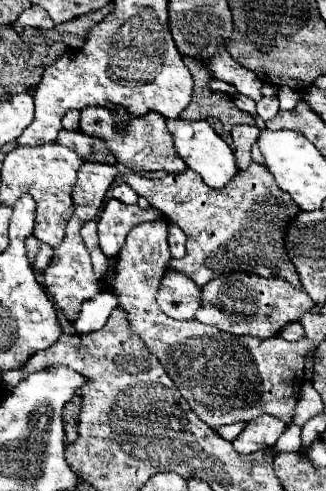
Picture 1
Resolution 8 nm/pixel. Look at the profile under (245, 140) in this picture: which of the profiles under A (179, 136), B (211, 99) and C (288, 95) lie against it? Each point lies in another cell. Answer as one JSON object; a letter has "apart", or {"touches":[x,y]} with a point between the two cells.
{"A":{"touches":[234,157]},"B":{"touches":[241,124]},"C":"apart"}

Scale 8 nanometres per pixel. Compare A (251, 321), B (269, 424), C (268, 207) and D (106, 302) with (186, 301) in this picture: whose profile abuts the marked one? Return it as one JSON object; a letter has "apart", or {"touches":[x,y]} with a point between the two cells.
{"A":{"touches":[200,303]},"B":"apart","C":{"touches":[186,275]},"D":"apart"}

